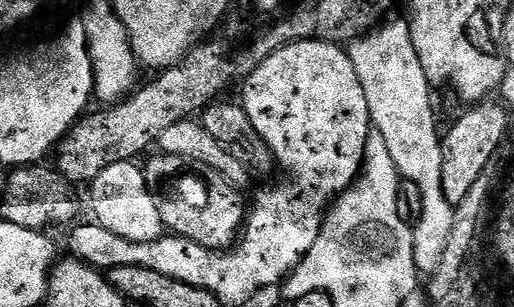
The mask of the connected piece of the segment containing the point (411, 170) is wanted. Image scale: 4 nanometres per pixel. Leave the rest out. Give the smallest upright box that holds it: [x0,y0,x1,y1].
[346,19,456,274]

